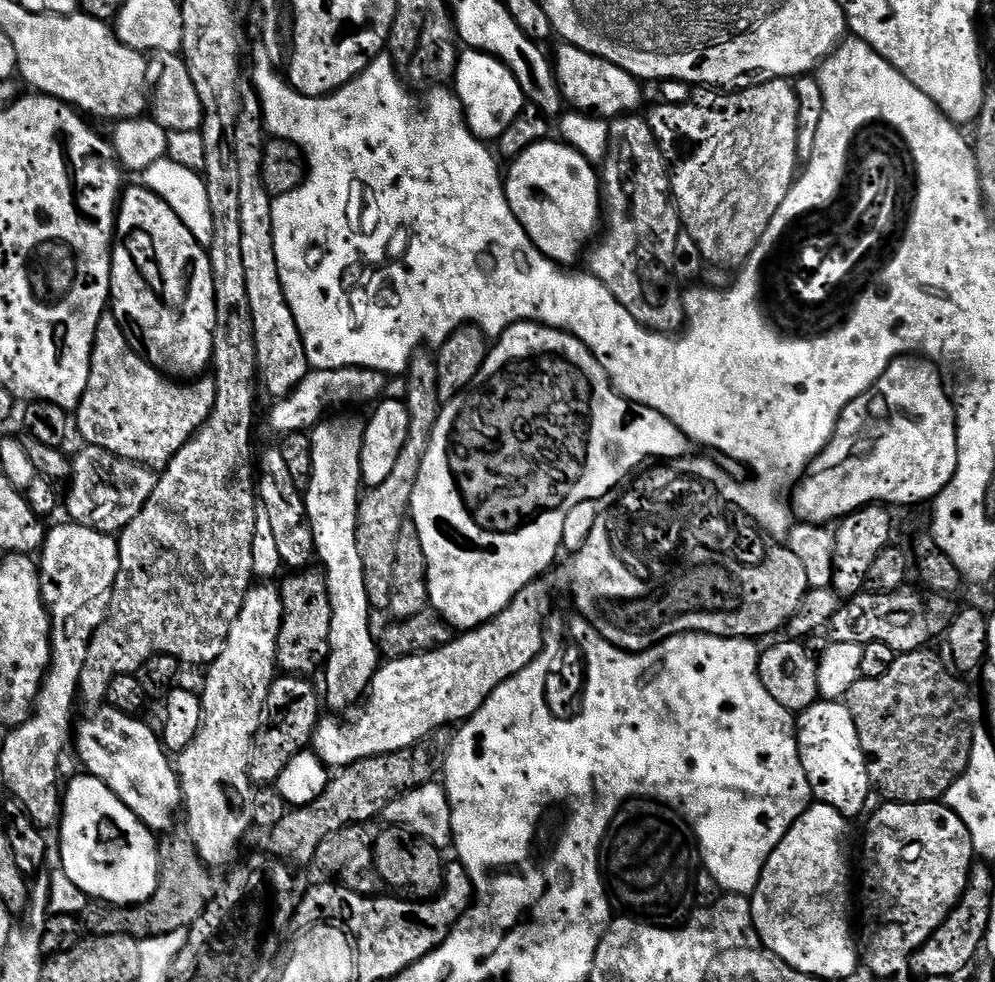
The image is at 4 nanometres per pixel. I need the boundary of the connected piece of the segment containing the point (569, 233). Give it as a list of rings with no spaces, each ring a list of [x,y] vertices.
[[[549,138],[540,144],[530,146],[530,150],[526,150],[511,161],[509,168],[512,169],[509,172],[507,169],[504,193],[510,210],[514,210],[514,218],[518,218],[530,242],[534,242],[534,246],[538,246],[538,250],[542,250],[542,254],[546,254],[546,258],[550,258],[555,264],[572,266],[580,255],[581,257],[585,255],[584,244],[591,245],[592,235],[601,227],[602,180],[593,163],[588,161],[578,149],[563,142],[555,144],[554,140]]]

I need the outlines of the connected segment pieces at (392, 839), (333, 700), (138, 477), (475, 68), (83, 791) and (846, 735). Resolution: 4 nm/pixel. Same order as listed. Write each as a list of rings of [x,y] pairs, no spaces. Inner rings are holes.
[[[388,826],[372,844],[372,853],[381,881],[393,893],[417,902],[441,895],[446,883],[446,864],[442,852],[404,826]]]
[[[336,414],[326,419],[320,421],[310,432],[311,438],[311,454],[313,455],[313,465],[311,467],[310,482],[304,489],[304,505],[306,506],[307,520],[310,522],[311,532],[314,534],[315,550],[318,560],[321,560],[322,571],[325,575],[325,580],[327,582],[328,593],[330,594],[330,606],[331,606],[331,622],[330,622],[330,650],[328,651],[327,662],[322,670],[322,677],[324,676],[324,702],[325,705],[331,707],[329,708],[333,713],[341,714],[340,712],[350,709],[352,706],[357,707],[363,698],[367,695],[368,689],[372,685],[372,680],[374,674],[377,672],[382,658],[379,654],[379,645],[377,637],[374,633],[374,628],[372,632],[372,607],[369,602],[369,595],[366,592],[366,578],[365,571],[362,565],[362,556],[358,551],[358,540],[357,540],[357,516],[358,510],[360,509],[360,498],[362,495],[362,485],[363,480],[361,478],[361,456],[362,456],[362,442],[364,441],[365,426],[366,422],[361,418],[361,420],[356,416],[340,416],[344,414]]]
[[[84,446],[81,449],[72,460],[72,468],[70,464],[70,479],[67,481],[66,508],[68,504],[71,523],[99,532],[119,534],[125,526],[134,522],[134,518],[138,518],[138,514],[142,514],[142,506],[150,502],[157,473],[144,464],[118,458],[101,448]]]
[[[463,49],[457,57],[452,86],[464,110],[468,128],[476,139],[497,141],[524,109],[526,97],[514,74],[501,60],[484,52]]]
[[[87,774],[79,775],[69,782],[68,788],[66,784],[62,792],[62,811],[58,821],[58,833],[60,832],[60,864],[64,867],[61,868],[63,875],[68,876],[70,882],[74,886],[78,886],[78,890],[85,892],[93,901],[117,906],[135,906],[146,903],[156,893],[156,887],[160,881],[160,850],[158,847],[157,833],[153,832],[151,828],[146,827],[97,776]]]
[[[821,698],[805,712],[799,713],[795,722],[802,770],[806,770],[813,797],[821,804],[832,806],[845,818],[859,817],[866,796],[873,787],[868,760],[864,757],[862,742],[858,742],[858,726],[854,726],[847,703]]]

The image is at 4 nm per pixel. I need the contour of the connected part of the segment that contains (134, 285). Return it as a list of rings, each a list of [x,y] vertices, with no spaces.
[[[143,186],[125,187],[120,194],[120,203],[116,210],[116,234],[112,245],[110,310],[114,314],[114,318],[118,318],[118,326],[122,326],[122,330],[134,351],[139,352],[150,366],[154,366],[165,376],[169,378],[200,378],[209,371],[212,363],[212,351],[214,350],[214,326],[216,325],[214,274],[210,266],[210,258],[205,245],[199,244],[194,238],[194,234],[190,234],[190,230],[186,230],[186,226],[182,226],[182,218],[178,218],[178,214],[174,214],[174,210],[170,210],[170,206],[166,206],[166,202],[162,202],[162,198],[158,198],[158,194],[154,194],[149,188]]]

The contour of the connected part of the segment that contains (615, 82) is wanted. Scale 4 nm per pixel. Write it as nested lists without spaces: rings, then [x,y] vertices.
[[[557,43],[554,52],[554,71],[560,83],[560,94],[577,113],[587,114],[593,118],[616,118],[621,114],[632,114],[640,104],[641,81],[626,70],[606,62],[594,54],[573,44]]]

